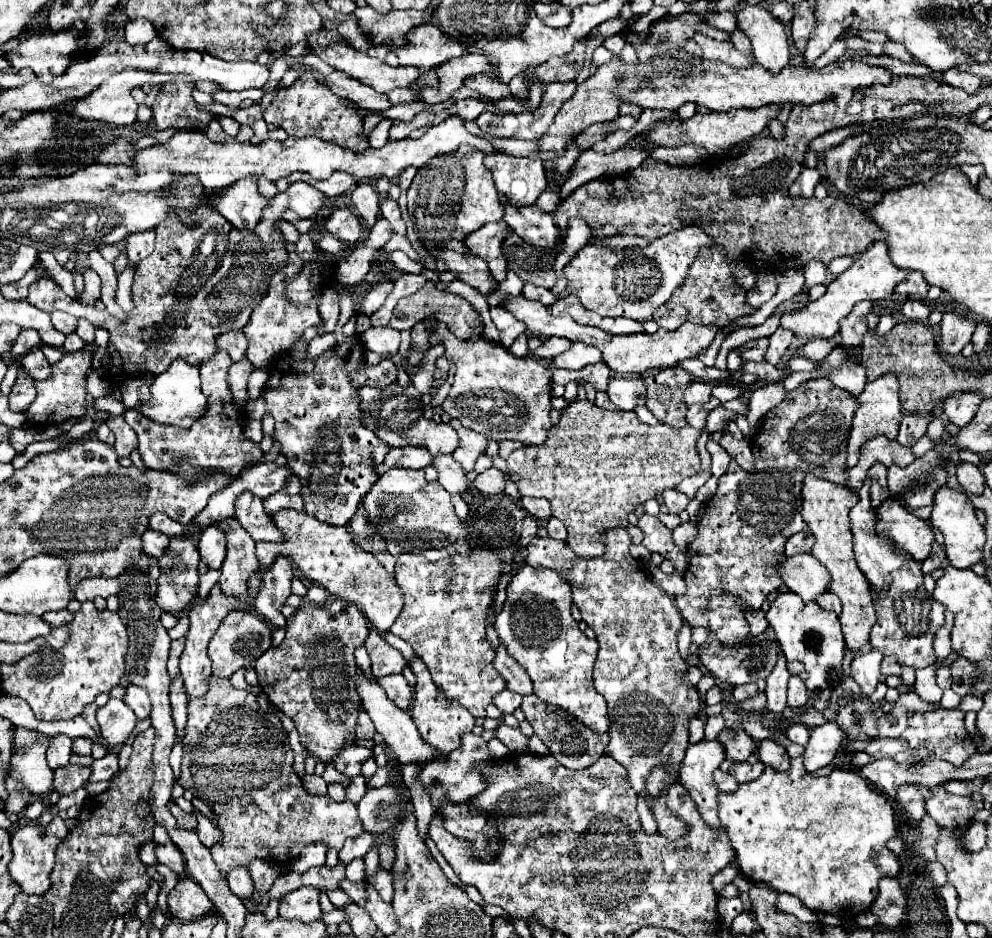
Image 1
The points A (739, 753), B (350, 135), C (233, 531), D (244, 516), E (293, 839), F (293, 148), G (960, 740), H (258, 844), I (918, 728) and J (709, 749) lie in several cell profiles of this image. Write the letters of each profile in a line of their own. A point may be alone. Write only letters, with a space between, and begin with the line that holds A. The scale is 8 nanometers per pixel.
A
B
C
D
E H
F
G I
J

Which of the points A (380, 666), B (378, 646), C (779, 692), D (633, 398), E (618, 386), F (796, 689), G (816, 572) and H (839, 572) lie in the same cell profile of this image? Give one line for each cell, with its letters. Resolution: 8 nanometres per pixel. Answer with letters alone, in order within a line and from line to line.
A B
C
D E
F
G
H

